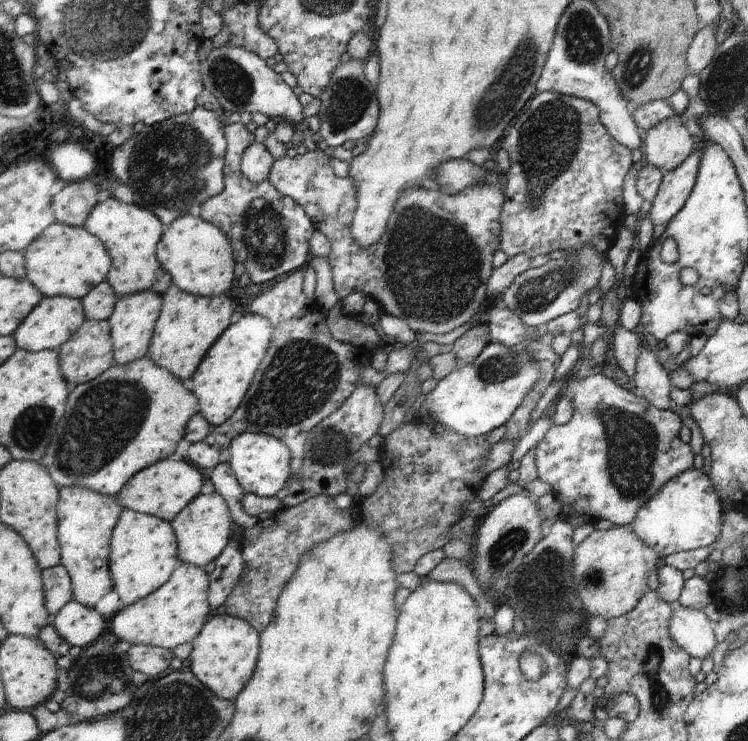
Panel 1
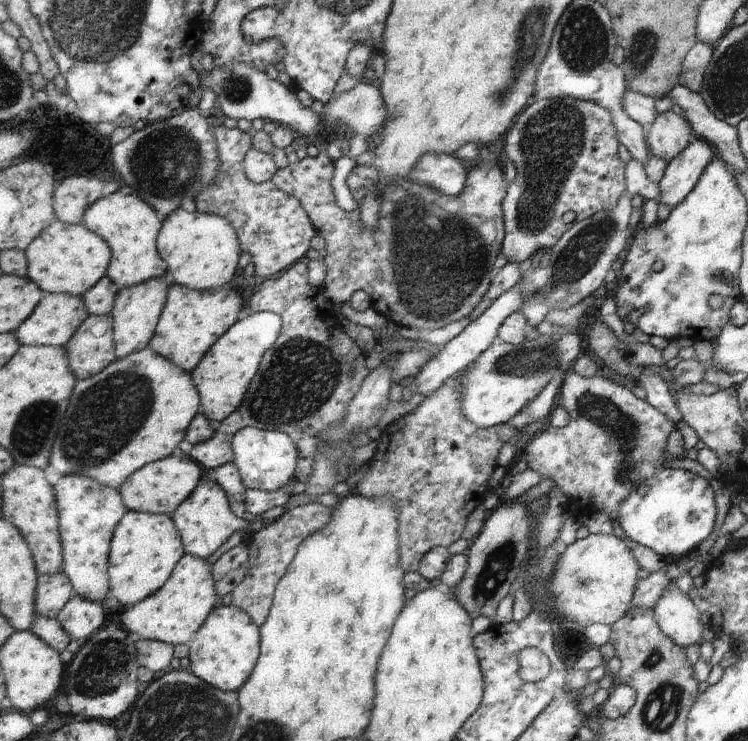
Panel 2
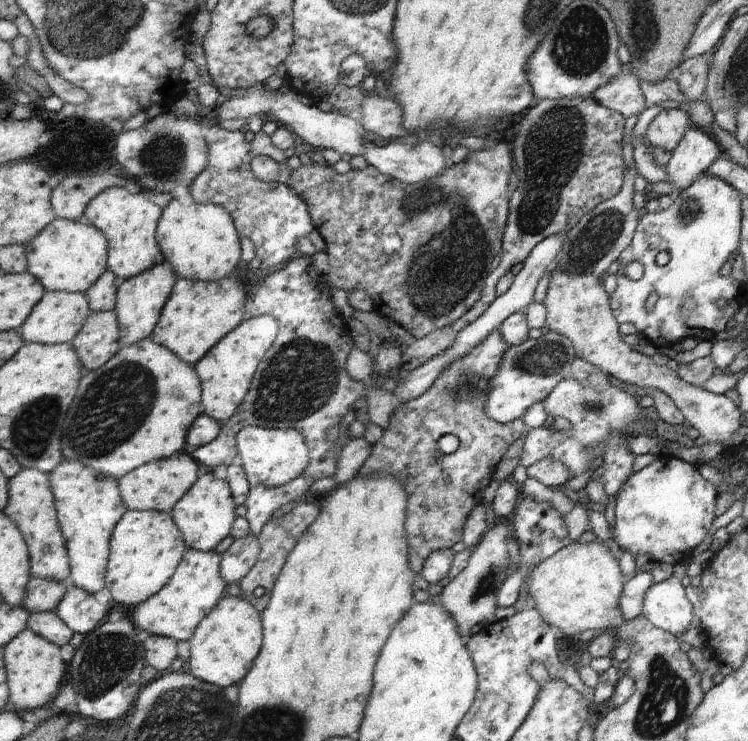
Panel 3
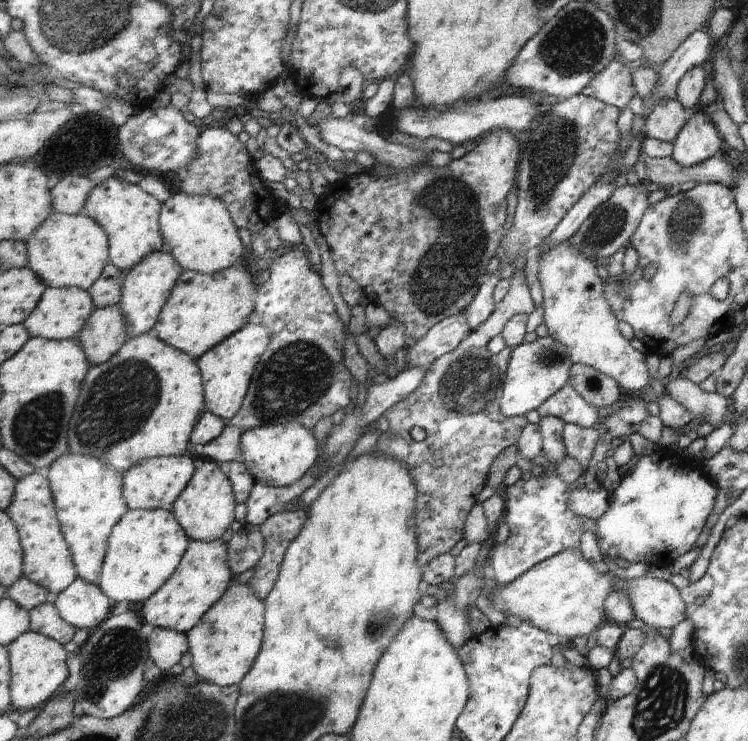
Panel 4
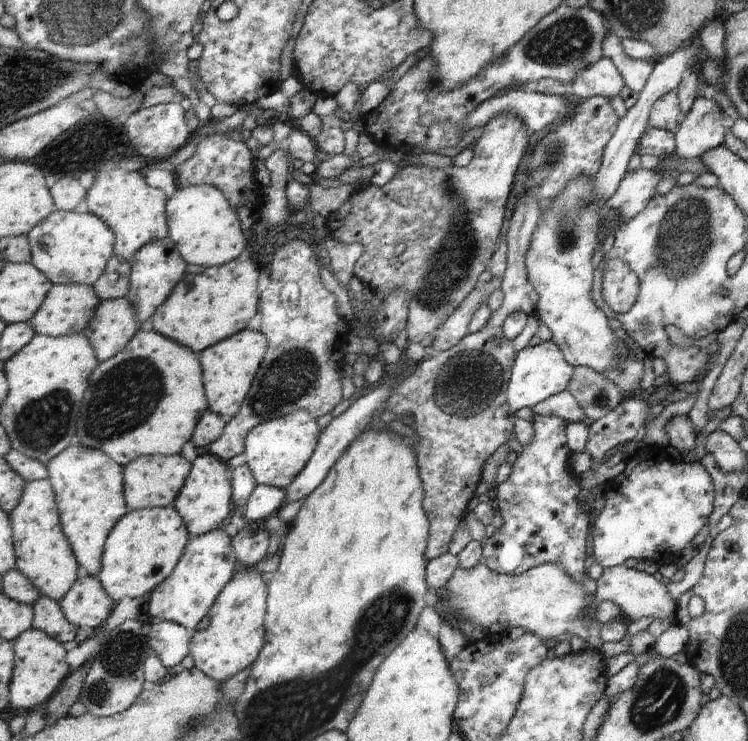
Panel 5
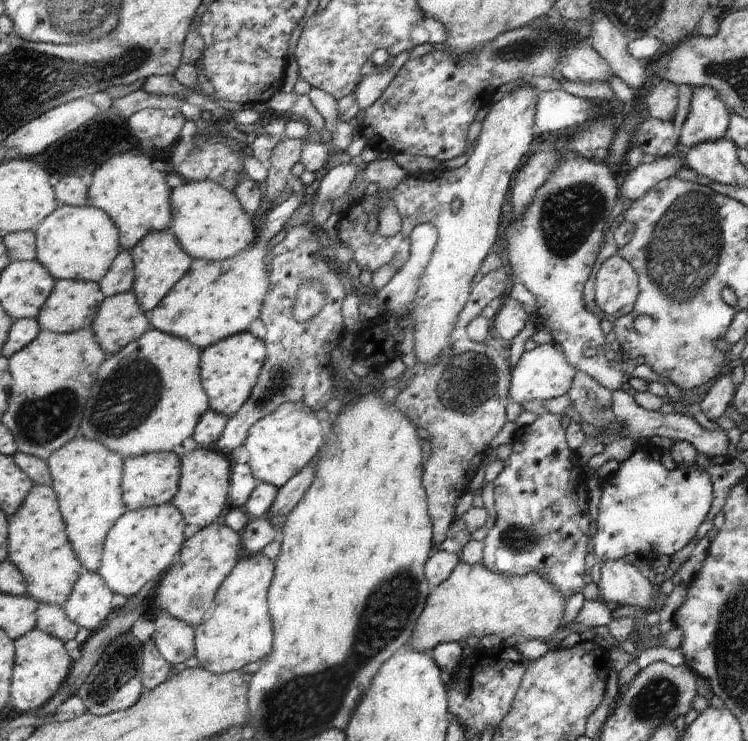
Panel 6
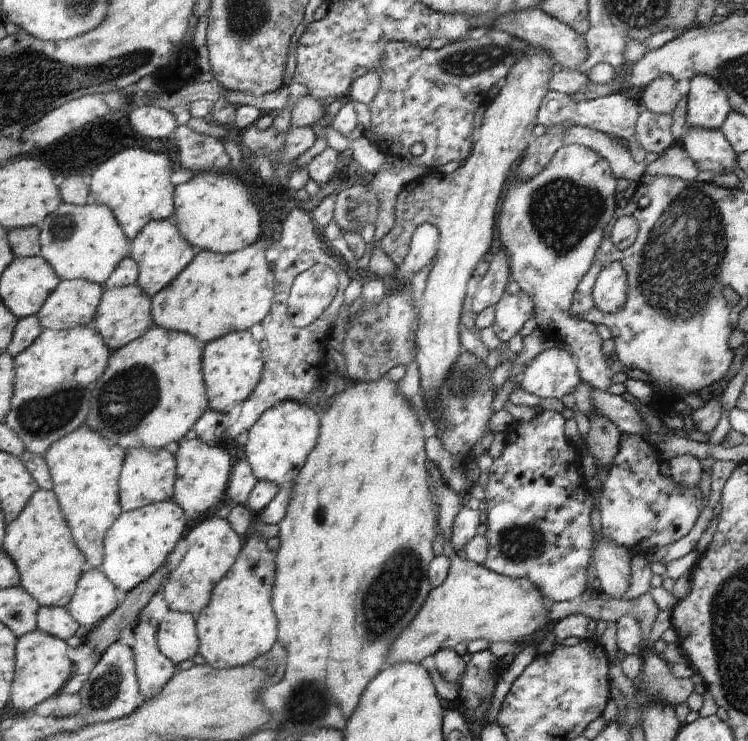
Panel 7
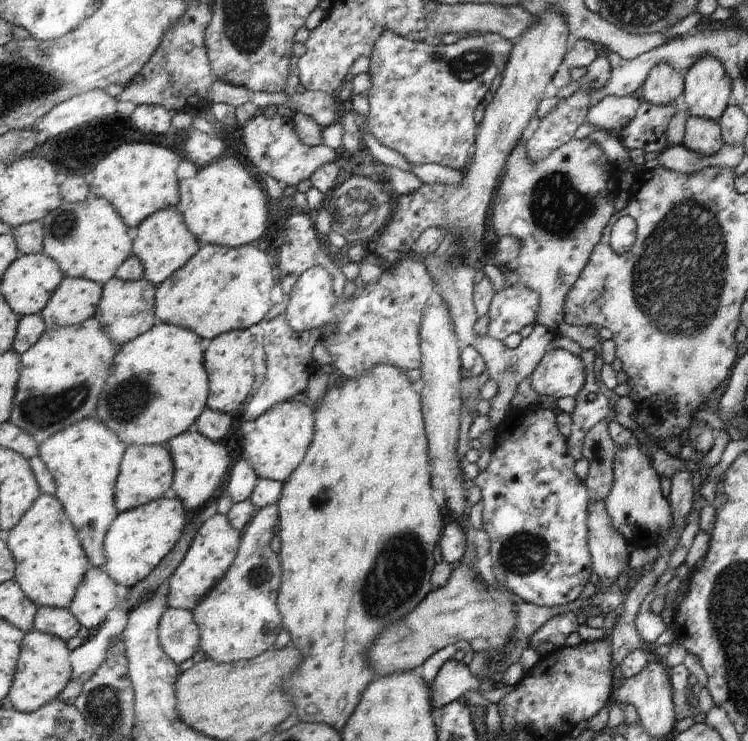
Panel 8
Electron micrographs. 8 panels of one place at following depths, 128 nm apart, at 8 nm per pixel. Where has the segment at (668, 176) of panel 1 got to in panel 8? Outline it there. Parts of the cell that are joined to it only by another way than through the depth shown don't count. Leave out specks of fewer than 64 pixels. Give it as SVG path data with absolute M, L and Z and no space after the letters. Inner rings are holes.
M703 55L692 62L683 74L681 95L685 104L687 104L688 116L717 121L718 116L730 101L731 81L723 65L715 57Z

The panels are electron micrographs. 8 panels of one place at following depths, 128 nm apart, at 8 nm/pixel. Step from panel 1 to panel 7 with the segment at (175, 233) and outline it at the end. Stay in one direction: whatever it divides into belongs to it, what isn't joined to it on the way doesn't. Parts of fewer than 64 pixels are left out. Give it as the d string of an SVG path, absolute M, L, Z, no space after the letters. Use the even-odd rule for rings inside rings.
M211 171L199 173L189 180L189 182L176 186L174 196L176 211L171 218L171 222L175 223L182 235L197 250L208 250L223 254L231 254L248 246L253 242L259 243L261 238L261 212L253 200L253 194L249 192L249 188L241 182L241 179L234 173L220 173L219 171Z

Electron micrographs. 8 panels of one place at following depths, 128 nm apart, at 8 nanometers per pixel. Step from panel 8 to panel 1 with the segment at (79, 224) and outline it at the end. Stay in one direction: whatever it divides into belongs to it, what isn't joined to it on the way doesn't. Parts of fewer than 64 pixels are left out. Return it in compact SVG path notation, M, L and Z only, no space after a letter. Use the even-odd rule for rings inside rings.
M53 223L23 252L26 258L27 278L45 297L68 296L85 298L96 286L107 281L114 262L103 241L84 226L72 227Z

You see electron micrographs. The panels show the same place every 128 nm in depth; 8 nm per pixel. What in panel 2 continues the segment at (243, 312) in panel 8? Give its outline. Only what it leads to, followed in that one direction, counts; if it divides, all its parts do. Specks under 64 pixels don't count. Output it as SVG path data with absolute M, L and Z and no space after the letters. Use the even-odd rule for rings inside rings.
M173 284L150 347L191 373L199 366L214 344L240 321L239 312L241 310L245 310L243 298L239 296L235 288L225 285L202 291Z

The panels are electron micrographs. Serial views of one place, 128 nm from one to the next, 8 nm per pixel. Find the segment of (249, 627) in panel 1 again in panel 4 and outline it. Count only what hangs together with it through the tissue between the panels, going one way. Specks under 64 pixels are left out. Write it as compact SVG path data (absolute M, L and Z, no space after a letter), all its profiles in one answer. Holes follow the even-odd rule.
M234 581L223 598L203 616L202 622L187 633L191 666L203 681L222 687L239 685L262 650L265 624L266 601L258 597L249 582Z

